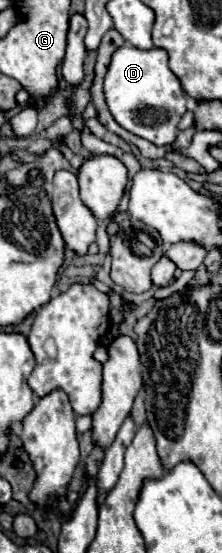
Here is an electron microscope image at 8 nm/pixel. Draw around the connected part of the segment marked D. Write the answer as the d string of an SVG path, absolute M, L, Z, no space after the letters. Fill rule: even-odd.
M123 44L113 52L103 82L105 102L119 126L155 146L171 146L179 134L179 120L187 112L187 94L181 80L169 68L169 54L163 48L141 50Z

